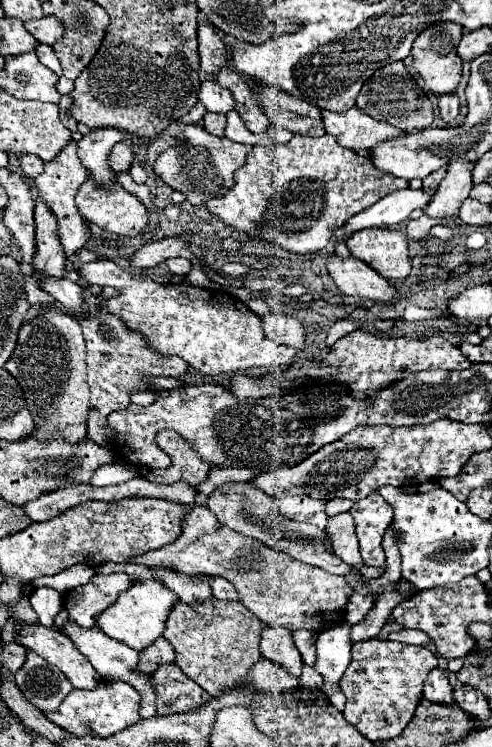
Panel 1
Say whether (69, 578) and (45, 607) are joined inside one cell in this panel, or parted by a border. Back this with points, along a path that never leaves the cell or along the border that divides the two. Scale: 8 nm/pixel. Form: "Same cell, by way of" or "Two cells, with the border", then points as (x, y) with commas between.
Two cells, with the border (33, 588), (48, 586), (51, 588), (56, 588), (61, 594), (64, 595)

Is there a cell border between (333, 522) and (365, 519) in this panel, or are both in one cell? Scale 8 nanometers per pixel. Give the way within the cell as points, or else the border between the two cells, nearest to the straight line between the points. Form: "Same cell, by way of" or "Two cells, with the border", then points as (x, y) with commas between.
Two cells, with the border (349, 512), (355, 521), (355, 532), (358, 543), (360, 543), (360, 553), (364, 565), (385, 570)

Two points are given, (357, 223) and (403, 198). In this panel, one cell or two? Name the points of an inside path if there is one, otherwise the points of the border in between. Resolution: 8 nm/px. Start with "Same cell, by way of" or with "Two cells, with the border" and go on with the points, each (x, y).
Same cell, by way of (390, 203)

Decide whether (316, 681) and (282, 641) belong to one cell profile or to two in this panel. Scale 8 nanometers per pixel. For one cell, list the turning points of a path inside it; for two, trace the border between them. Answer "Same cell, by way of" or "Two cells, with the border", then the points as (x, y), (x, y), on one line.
Two cells, with the border (299, 678), (305, 666)

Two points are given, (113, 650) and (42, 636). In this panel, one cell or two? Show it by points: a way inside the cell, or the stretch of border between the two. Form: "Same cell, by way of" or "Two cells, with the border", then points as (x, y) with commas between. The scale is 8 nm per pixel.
Two cells, with the border (62, 630), (62, 633), (65, 633), (66, 637), (73, 641), (73, 644), (80, 650), (80, 653), (88, 658), (92, 667), (101, 675), (101, 680)

